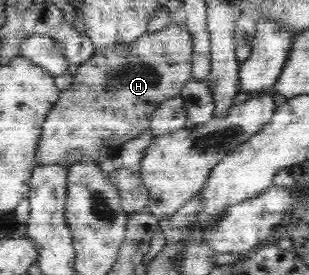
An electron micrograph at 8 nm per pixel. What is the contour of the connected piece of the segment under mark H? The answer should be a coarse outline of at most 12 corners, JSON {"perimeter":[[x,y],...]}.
{"perimeter":[[168,25],[94,54],[60,92],[36,167],[100,163],[192,78]]}

